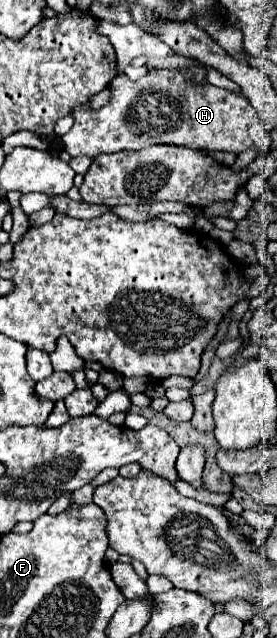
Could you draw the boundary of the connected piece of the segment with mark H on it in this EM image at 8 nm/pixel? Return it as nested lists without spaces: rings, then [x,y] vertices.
[[[193,66],[187,70],[175,70],[175,72],[165,70],[163,76],[159,72],[151,72],[137,82],[131,82],[126,75],[118,75],[113,78],[111,86],[113,86],[113,98],[105,108],[93,112],[93,110],[87,110],[85,106],[77,106],[77,110],[73,110],[75,124],[61,138],[63,148],[71,156],[81,154],[81,156],[95,158],[103,152],[137,150],[137,148],[145,146],[145,142],[149,142],[149,144],[161,144],[161,142],[181,144],[181,146],[189,146],[195,150],[223,150],[223,152],[233,152],[233,154],[241,154],[243,150],[253,146],[253,140],[249,136],[249,124],[255,118],[259,118],[257,110],[253,106],[249,106],[249,98],[243,92],[229,92],[225,88],[207,84],[205,70],[201,66]]]

